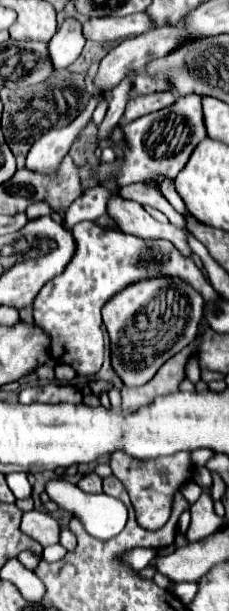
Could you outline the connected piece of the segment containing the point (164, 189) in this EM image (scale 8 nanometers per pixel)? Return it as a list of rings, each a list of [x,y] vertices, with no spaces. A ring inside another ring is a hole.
[[[166,179],[161,184],[160,190],[178,213],[180,213],[183,216],[193,217],[186,209],[186,206],[181,197],[176,192],[173,179]]]

